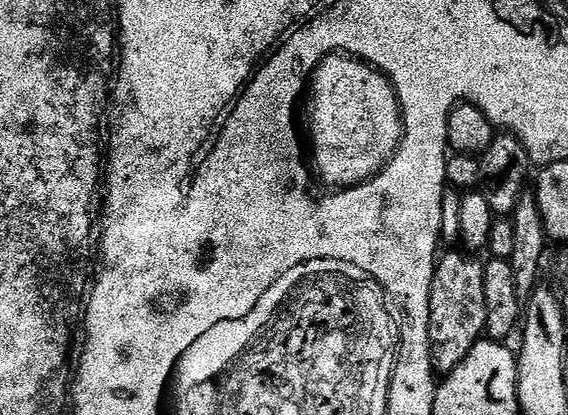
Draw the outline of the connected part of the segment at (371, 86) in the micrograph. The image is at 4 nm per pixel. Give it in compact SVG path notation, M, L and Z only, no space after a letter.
M350 49L332 51L316 66L310 80L310 94L306 99L306 107L307 103L308 131L312 134L312 151L316 154L314 167L328 167L328 163L332 163L332 155L348 155L348 187L364 183L377 175L396 154L400 138L404 135L404 119L400 116L400 102L396 90L381 71L377 71L372 64L365 63L363 59L355 58Z

